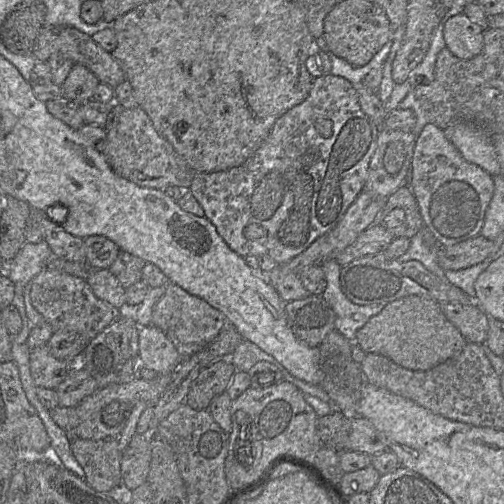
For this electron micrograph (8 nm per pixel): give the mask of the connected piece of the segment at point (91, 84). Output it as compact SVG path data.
M74 64L62 87L62 96L76 104L91 100L91 97L100 84L97 76L87 67Z

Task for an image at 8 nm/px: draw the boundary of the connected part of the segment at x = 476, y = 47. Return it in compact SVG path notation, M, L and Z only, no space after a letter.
M460 13L452 16L444 27L444 40L450 52L463 60L470 60L484 47L484 29Z

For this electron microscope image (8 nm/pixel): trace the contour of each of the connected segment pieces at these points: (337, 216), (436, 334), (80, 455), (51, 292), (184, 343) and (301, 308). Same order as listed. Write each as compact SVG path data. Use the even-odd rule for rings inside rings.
M324 74L314 78L308 97L276 120L264 142L243 164L224 171L195 173L191 186L186 191L191 192L203 208L205 217L216 227L219 235L237 254L243 258L248 255L268 255L279 265L285 264L305 251L319 237L326 235L332 230L342 219L349 206L363 191L368 177L369 164L377 147L379 127L362 110L359 103L357 87L347 79L333 74ZM319 117L328 118L333 122L333 133L330 137L323 137L317 131L315 120Z
M419 295L405 296L387 304L357 332L354 342L367 354L383 355L413 371L430 370L458 354L467 344L443 314L440 303Z
M73 438L72 453L84 471L86 483L98 492L108 493L121 479L121 458L118 438L84 440Z
M43 269L31 281L31 302L44 320L55 330L77 332L91 341L118 318L112 308L93 293L86 280L54 269Z
M172 282L166 284L165 294L154 306L151 323L166 334L183 358L202 351L228 325L223 313Z
M319 294L288 302L286 314L294 335L310 347L318 347L335 329L335 312Z

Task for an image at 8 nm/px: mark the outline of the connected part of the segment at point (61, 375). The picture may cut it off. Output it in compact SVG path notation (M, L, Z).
M47 345L30 350L30 370L36 386L56 389L73 369L74 363L55 358Z

